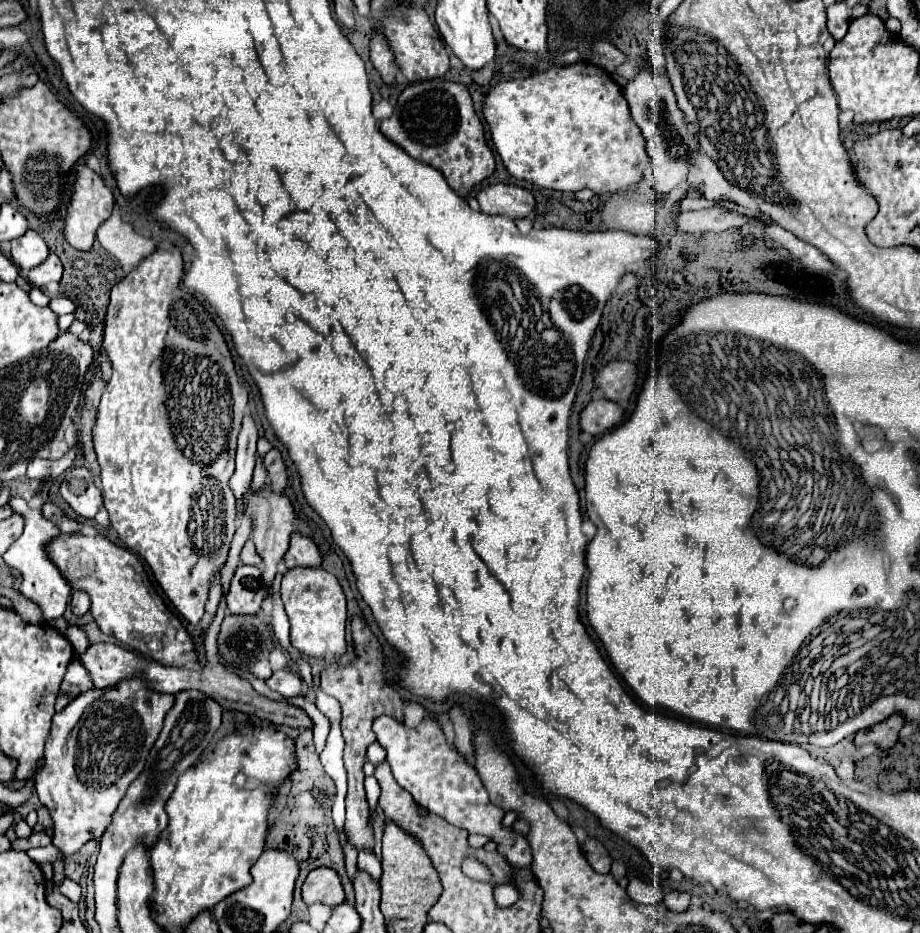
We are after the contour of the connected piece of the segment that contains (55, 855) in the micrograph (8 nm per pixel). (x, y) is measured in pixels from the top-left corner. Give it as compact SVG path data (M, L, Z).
M50 844L46 848L30 848L26 854L32 860L36 860L38 864L50 864L50 866L54 866L58 860L62 860L62 850L56 848L54 844Z

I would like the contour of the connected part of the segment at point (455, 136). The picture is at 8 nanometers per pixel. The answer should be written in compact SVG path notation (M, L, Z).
M434 78L410 84L398 96L394 114L380 122L380 132L390 142L404 148L412 158L440 170L446 182L462 198L496 170L494 152L486 144L484 126L474 110L470 92L458 82Z

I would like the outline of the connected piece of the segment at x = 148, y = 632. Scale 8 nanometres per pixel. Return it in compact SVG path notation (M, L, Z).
M62 534L52 540L50 556L74 590L86 590L90 594L92 616L104 634L114 636L138 654L164 666L200 666L194 638L158 596L146 568L134 552L112 544L104 536Z

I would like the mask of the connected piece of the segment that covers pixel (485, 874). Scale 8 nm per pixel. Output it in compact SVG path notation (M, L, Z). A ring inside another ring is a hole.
M470 856L464 860L464 864L462 864L462 872L466 874L466 876L470 876L470 878L476 878L476 880L490 880L492 878L492 874L490 874L490 870L488 870L488 866L484 866L484 864L480 864L480 860L478 858L474 858L474 860L470 860Z

